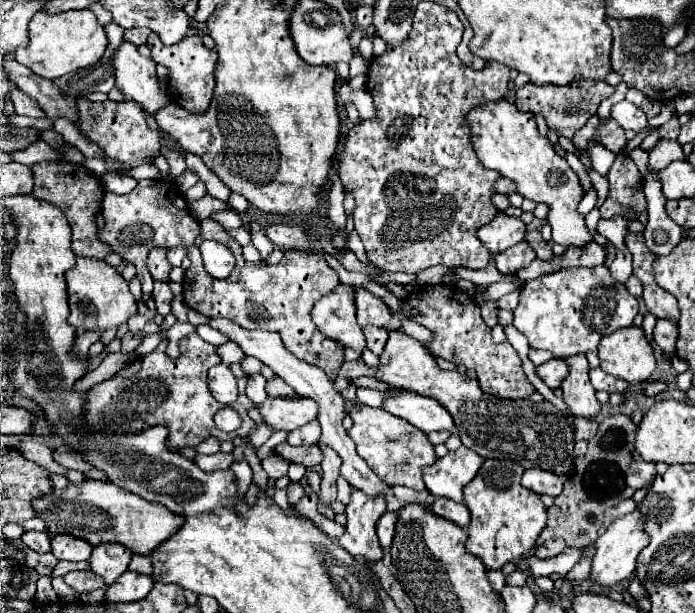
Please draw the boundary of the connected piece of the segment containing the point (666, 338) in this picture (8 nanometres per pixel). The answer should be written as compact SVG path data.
M658 321L654 327L654 343L662 349L666 355L676 355L676 325L672 321Z

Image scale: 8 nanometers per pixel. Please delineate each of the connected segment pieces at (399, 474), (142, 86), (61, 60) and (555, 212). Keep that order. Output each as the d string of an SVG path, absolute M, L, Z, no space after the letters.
M350 385L342 393L342 397L354 405L350 409L352 427L346 433L356 443L356 451L368 463L368 467L378 477L382 477L382 481L386 481L388 485L404 485L404 487L412 487L416 491L424 491L426 485L422 481L422 469L436 461L434 445L428 441L426 433L422 433L420 429L414 429L414 425L386 413L384 409L372 409L368 405L362 405L356 399L354 385Z
M122 41L114 53L116 67L116 87L120 93L136 101L146 115L156 115L164 105L170 103L170 95L158 87L156 63L148 57L142 57L136 51L136 45Z
M90 9L64 11L56 15L48 15L40 11L30 21L28 33L30 33L30 45L18 49L16 61L26 65L32 73L46 77L46 79L58 79L66 73L72 73L76 69L96 63L108 47L106 31L96 21L96 15Z
M498 101L468 113L468 123L472 127L472 143L478 159L484 167L496 169L502 177L516 183L516 193L532 199L534 203L546 203L550 207L546 221L552 227L552 241L564 247L584 247L594 241L594 235L586 227L584 215L578 213L578 203L584 197L578 175L570 169L566 159L562 159L550 145L548 137L540 135L532 113L522 113L514 103Z

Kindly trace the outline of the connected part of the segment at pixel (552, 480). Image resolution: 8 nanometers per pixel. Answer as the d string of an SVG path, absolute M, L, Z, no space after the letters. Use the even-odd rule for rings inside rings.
M526 469L522 475L522 487L542 495L550 495L550 497L558 497L562 493L562 479L550 471L542 471L542 469Z

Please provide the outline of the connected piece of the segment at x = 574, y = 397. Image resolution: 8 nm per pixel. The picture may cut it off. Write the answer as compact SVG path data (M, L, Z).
M574 355L564 359L568 365L568 375L562 381L562 397L574 417L588 417L594 419L600 413L600 403L594 395L594 387L590 385L588 377L588 361L586 355Z

